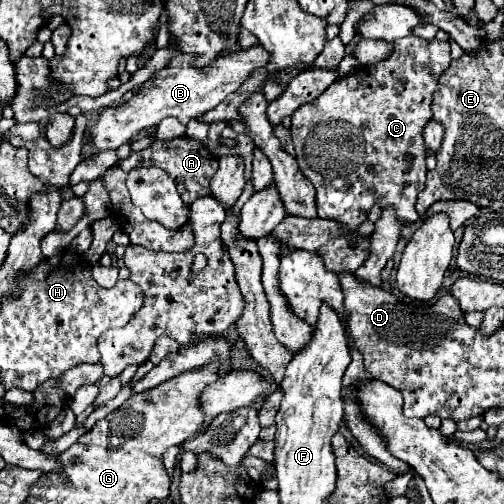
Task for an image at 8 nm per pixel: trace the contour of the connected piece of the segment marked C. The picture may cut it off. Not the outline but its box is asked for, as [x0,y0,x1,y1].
[290,36,452,232]

